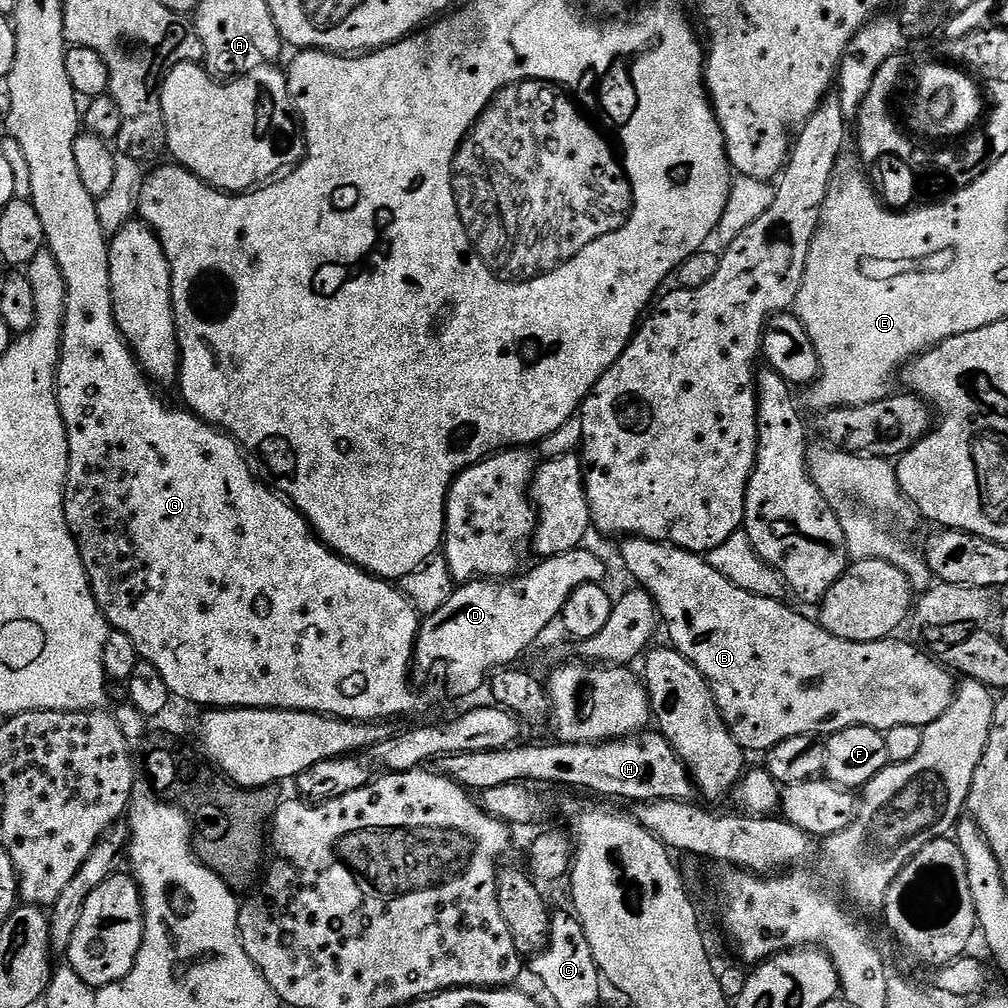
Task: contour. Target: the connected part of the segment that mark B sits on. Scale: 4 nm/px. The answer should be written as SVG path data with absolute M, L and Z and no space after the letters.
M632 536L619 541L620 556L624 559L624 564L628 567L628 572L636 576L635 583L643 588L645 592L652 595L656 602L656 611L659 619L668 627L668 636L671 647L675 648L694 665L697 670L704 675L705 680L712 686L712 693L716 699L716 704L720 707L720 713L732 737L737 740L741 748L749 753L767 753L778 742L782 742L791 736L810 736L813 734L831 734L841 732L844 728L874 728L878 732L889 732L894 726L918 726L925 728L930 722L942 718L950 706L950 702L956 697L958 687L953 673L939 659L931 660L924 652L919 652L912 644L907 644L900 638L889 638L878 642L850 642L830 634L825 628L821 628L815 619L807 620L800 612L795 612L792 608L787 608L780 601L780 598L770 596L757 596L754 592L748 592L745 588L739 588L732 584L730 578L726 578L714 566L710 566L703 555L695 552L688 552L684 548L679 548L673 544L662 544L659 540L646 540L643 536Z

